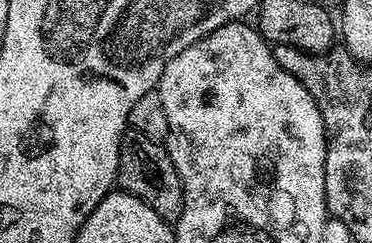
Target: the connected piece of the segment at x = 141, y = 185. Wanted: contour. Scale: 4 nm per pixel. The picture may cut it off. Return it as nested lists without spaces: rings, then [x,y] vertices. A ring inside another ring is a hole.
[[[127,130],[120,142],[120,160],[116,182],[119,190],[128,191],[134,197],[146,201],[158,217],[162,217],[175,225],[180,220],[184,204],[184,186],[178,177],[178,169],[174,169],[174,161],[170,161],[167,146],[157,140],[146,137],[134,130]]]

